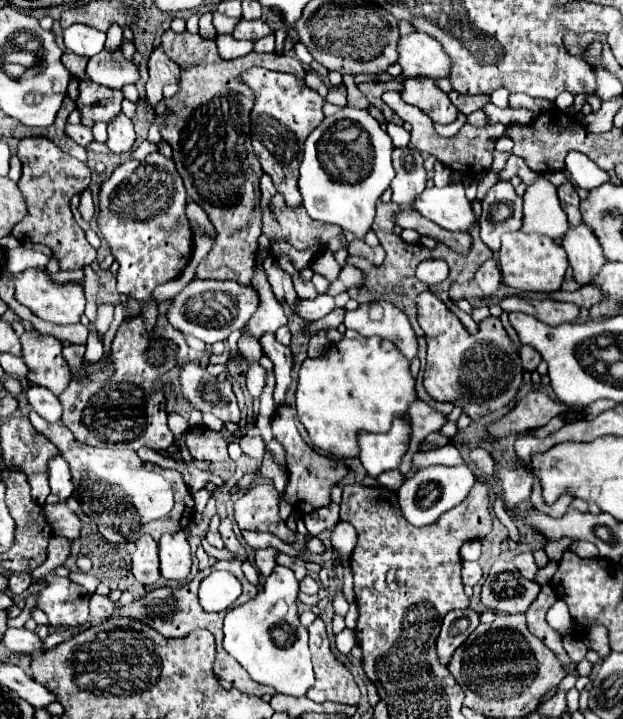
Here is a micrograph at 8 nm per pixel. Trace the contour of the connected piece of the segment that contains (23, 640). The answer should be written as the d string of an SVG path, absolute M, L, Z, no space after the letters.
M7 629L3 637L3 645L13 653L37 655L39 651L43 651L43 639L39 639L37 633L27 629Z

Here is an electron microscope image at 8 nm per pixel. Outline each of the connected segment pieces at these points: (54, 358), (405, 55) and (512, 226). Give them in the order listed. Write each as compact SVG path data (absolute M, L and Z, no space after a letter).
M33 329L33 333L27 331L21 335L21 345L23 361L29 367L29 383L43 385L55 395L61 395L71 379L69 365L61 355L61 341L57 341L53 335L43 335Z
M411 33L399 39L399 65L403 67L403 75L427 75L427 77L447 77L449 75L449 57L445 55L441 43L425 33Z
M499 181L485 195L479 227L481 227L481 239L491 251L499 249L503 233L521 229L523 219L521 205L523 199L515 193L509 181Z

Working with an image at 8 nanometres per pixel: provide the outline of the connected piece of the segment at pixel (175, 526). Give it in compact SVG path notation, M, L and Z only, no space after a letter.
M29 413L31 425L43 433L51 443L57 445L61 451L63 459L69 463L71 473L73 473L73 483L75 483L75 499L79 501L83 513L91 517L99 533L111 541L111 543L123 543L123 541L137 541L141 535L151 535L153 539L161 539L165 533L177 533L187 527L187 497L191 497L189 487L183 481L183 475L177 469L163 469L155 463L143 463L135 451L131 449L101 449L101 447L89 447L81 445L75 437L73 431L65 425L59 423L49 423L41 419L37 413Z

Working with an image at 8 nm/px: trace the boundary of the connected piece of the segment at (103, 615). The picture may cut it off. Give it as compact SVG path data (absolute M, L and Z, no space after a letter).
M93 595L89 599L89 609L91 609L91 621L99 623L99 621L105 621L107 617L111 617L111 613L115 611L115 603L103 595Z

